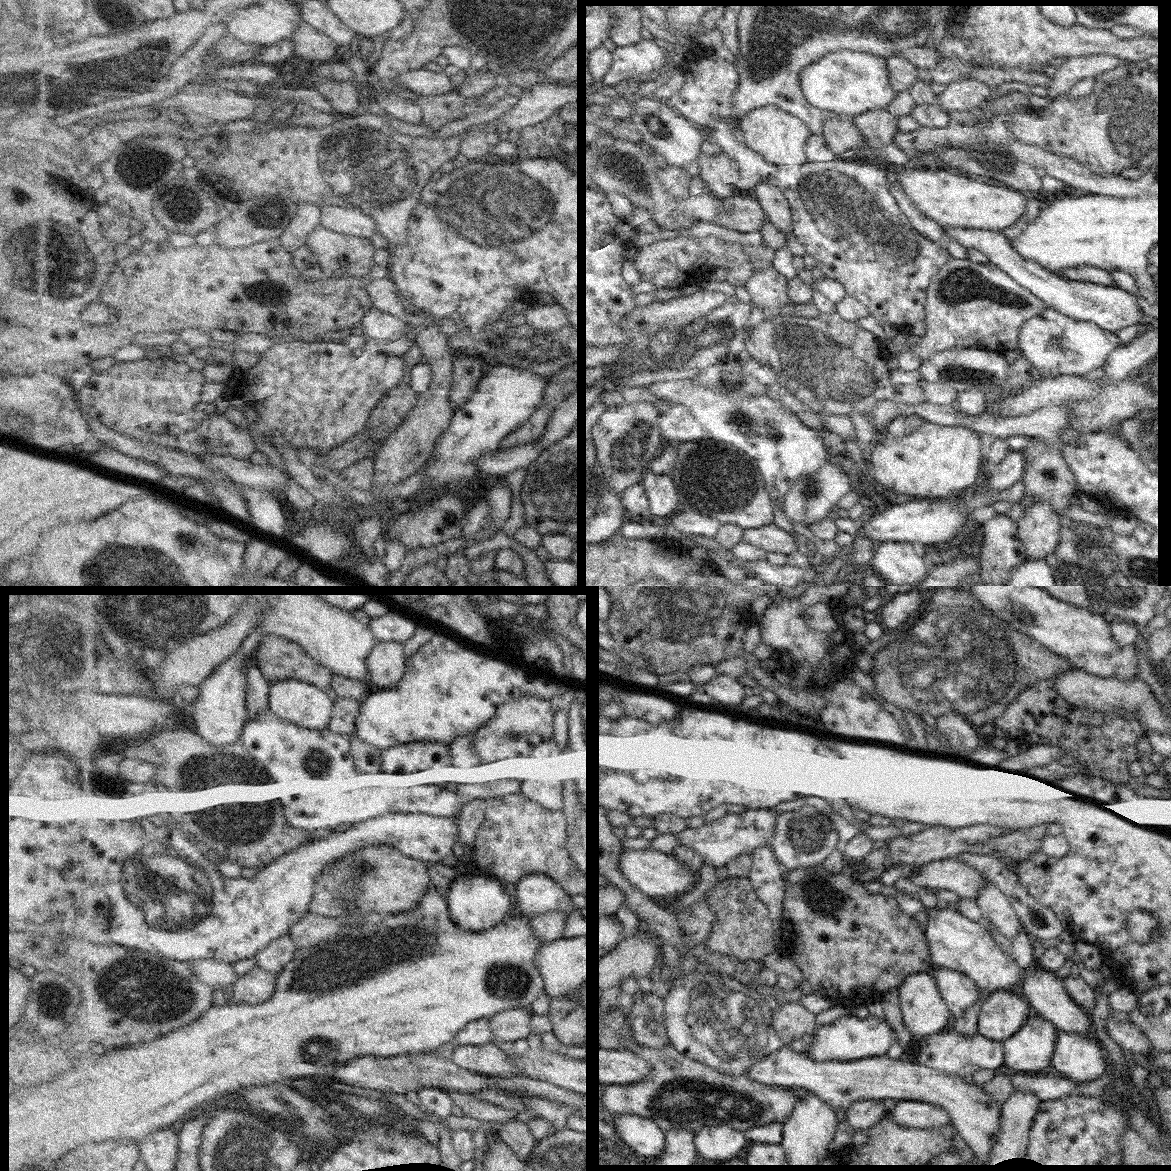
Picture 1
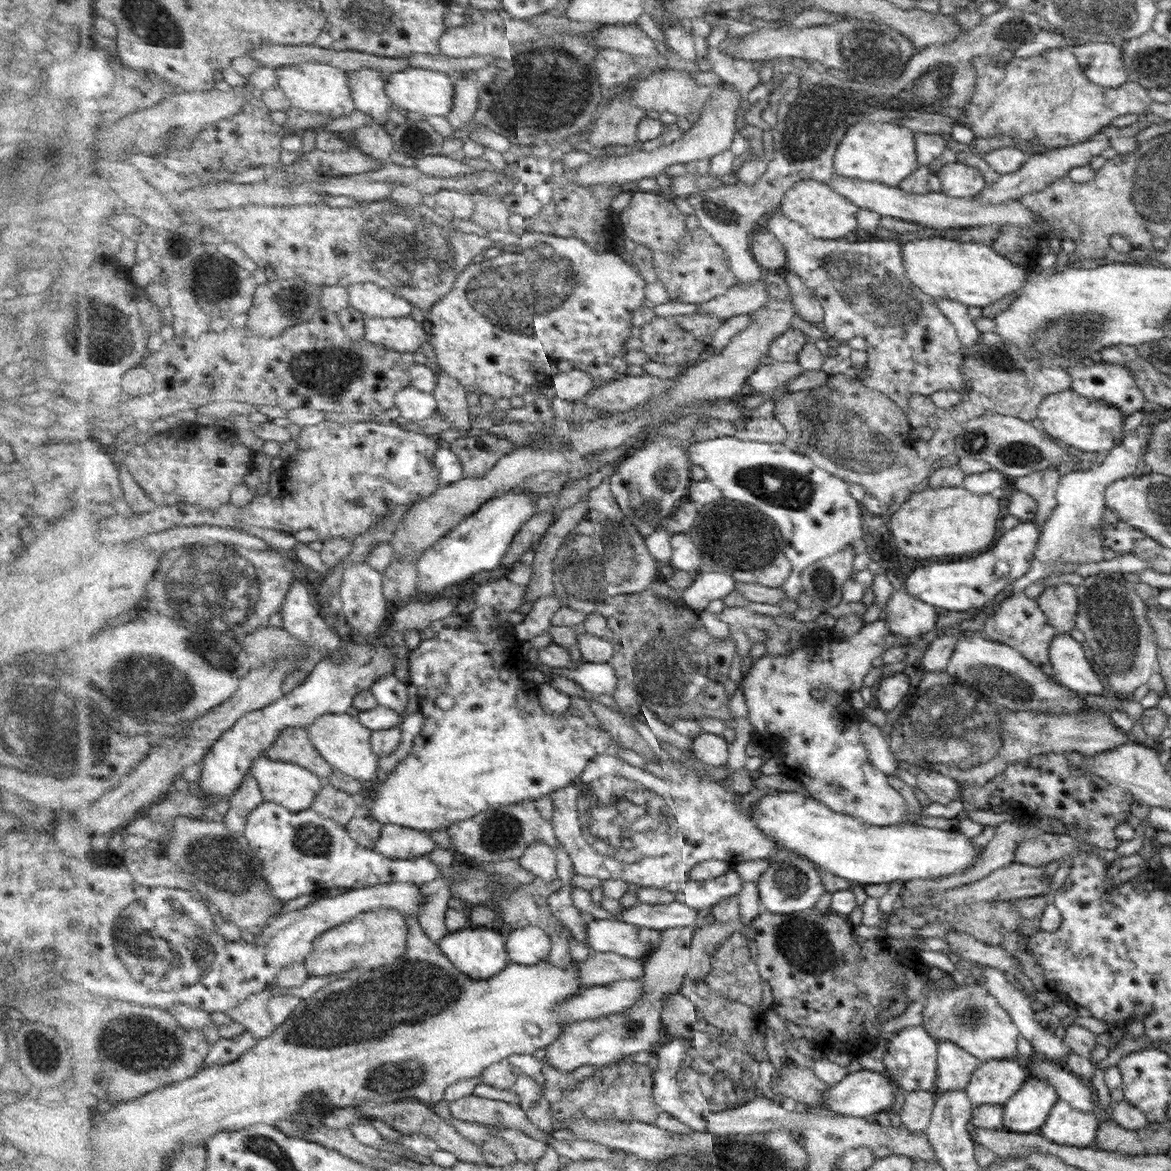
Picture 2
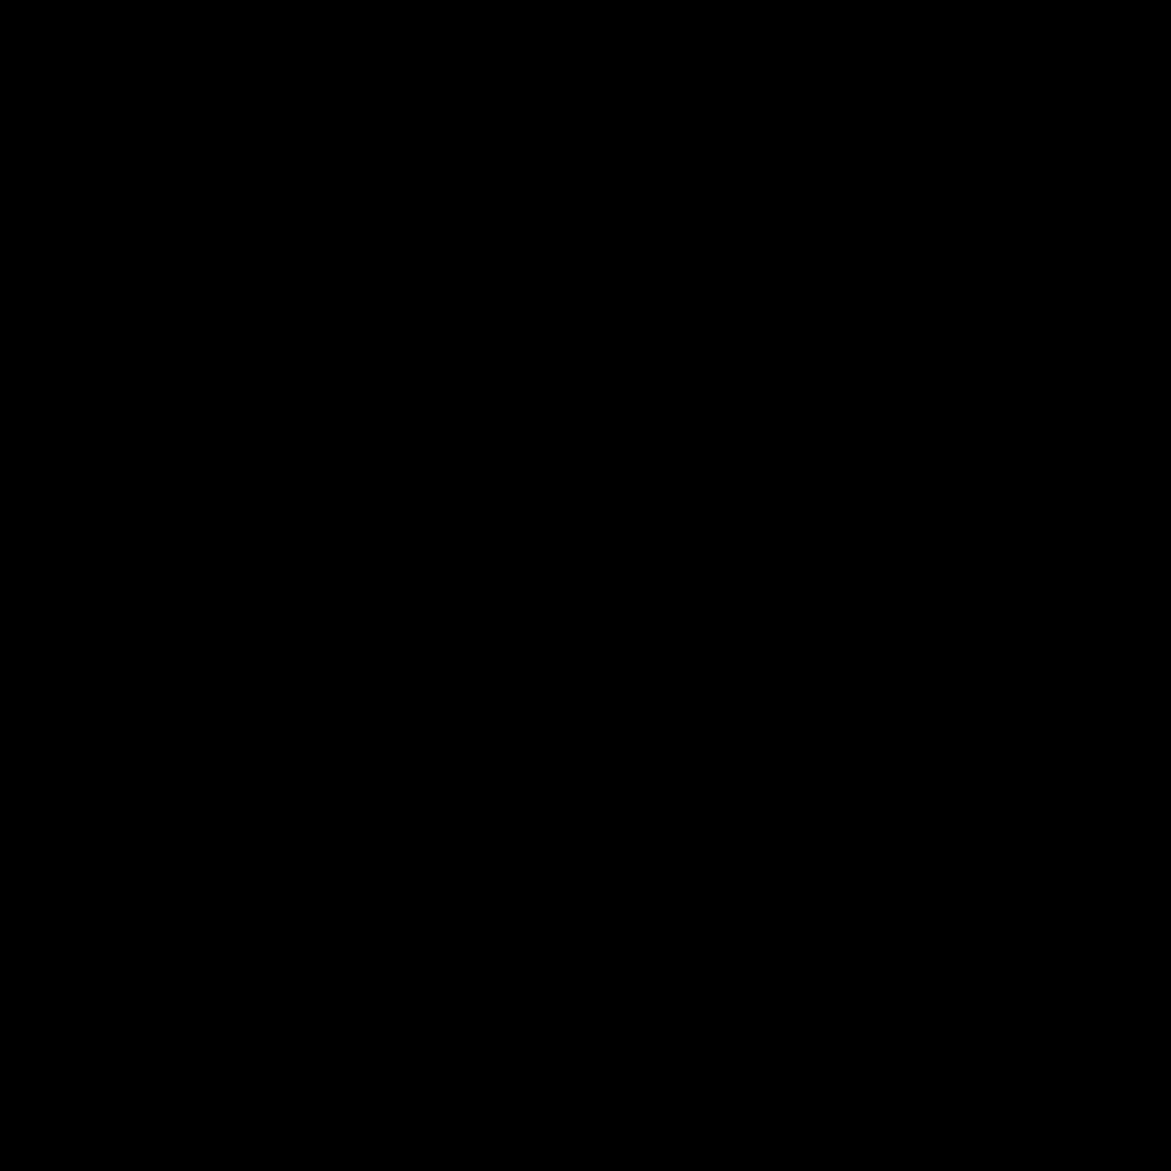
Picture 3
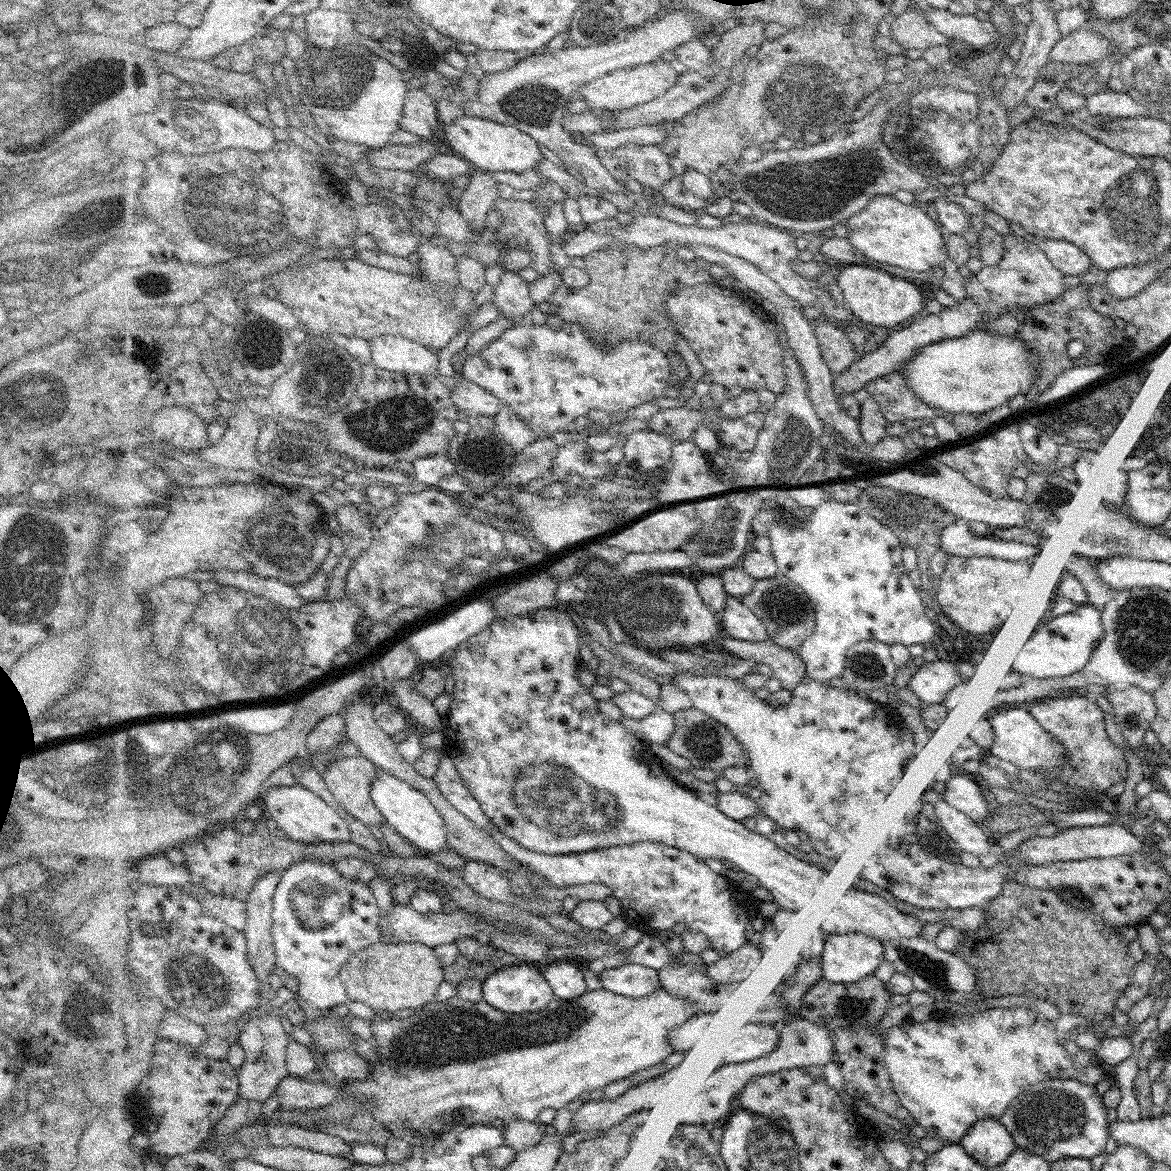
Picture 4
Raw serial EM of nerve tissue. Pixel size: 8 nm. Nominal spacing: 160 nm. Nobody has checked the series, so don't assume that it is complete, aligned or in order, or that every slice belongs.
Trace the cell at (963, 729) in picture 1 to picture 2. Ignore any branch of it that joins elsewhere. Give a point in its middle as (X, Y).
(940, 788)

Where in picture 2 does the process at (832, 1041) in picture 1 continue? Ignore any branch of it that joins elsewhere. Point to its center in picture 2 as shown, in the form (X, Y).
(865, 1093)

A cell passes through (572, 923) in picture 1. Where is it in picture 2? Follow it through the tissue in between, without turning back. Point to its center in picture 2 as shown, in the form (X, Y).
(603, 969)

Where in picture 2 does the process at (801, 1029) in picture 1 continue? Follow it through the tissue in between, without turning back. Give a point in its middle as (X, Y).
(799, 1083)

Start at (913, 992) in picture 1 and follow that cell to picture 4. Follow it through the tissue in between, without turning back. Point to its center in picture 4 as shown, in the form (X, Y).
(989, 1142)

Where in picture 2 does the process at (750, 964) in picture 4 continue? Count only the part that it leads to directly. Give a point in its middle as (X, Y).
(606, 1042)

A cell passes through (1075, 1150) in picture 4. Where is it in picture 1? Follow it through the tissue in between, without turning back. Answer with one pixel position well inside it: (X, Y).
(956, 943)

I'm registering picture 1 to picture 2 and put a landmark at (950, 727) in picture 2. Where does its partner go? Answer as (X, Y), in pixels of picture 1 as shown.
(956, 657)

